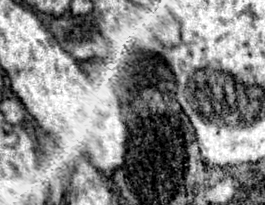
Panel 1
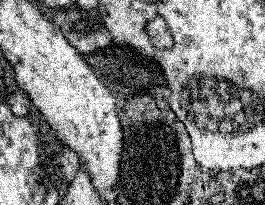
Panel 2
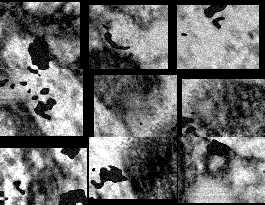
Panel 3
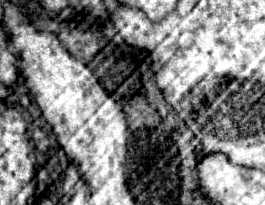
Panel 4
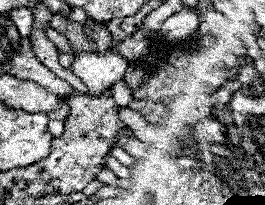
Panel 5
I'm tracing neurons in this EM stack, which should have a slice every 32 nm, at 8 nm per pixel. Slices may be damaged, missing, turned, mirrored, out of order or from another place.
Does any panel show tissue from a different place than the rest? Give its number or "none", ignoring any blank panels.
5

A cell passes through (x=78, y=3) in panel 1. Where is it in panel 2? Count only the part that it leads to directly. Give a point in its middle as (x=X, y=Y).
(x=86, y=1)

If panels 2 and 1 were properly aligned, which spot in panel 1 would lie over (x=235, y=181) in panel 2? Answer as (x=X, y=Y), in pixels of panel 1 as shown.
(x=241, y=174)

